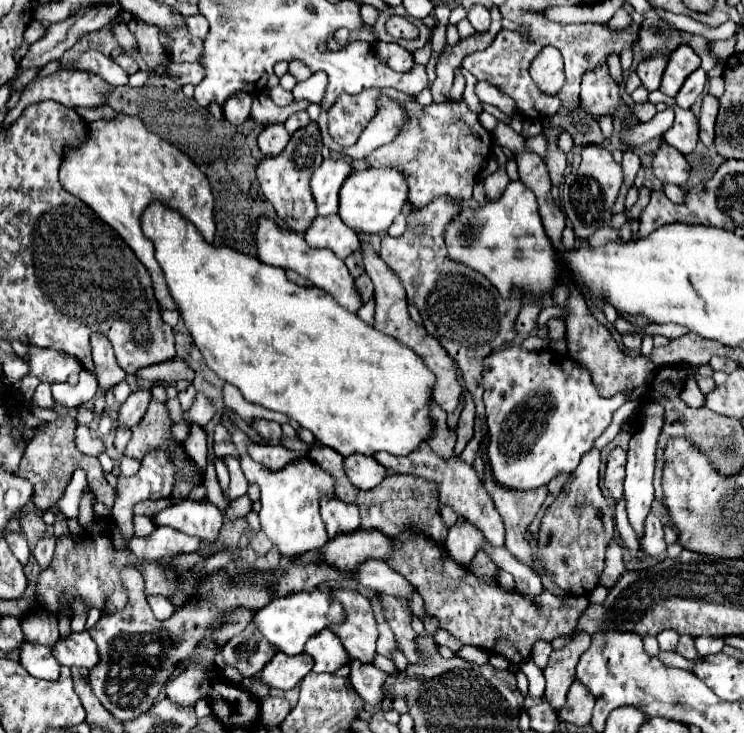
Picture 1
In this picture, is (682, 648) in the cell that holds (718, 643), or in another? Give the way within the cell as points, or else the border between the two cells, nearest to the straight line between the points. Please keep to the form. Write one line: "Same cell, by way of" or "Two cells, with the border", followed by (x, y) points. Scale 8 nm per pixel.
Two cells, with the border (695, 637), (695, 645), (699, 657)

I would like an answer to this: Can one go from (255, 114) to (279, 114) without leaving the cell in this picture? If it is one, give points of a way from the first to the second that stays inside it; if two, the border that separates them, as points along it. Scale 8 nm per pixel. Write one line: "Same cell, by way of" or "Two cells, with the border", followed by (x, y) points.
Same cell, by way of (267, 114)

